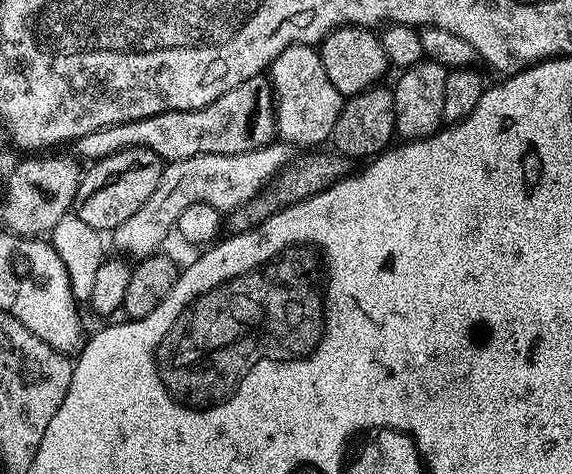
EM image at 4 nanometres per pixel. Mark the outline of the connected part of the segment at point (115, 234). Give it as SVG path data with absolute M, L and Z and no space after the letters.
M272 143L237 155L197 155L164 164L153 195L149 195L149 199L137 207L136 213L129 215L129 219L125 219L125 223L110 234L115 244L114 252L127 259L142 259L160 252L164 248L163 240L167 232L170 229L172 232L181 211L185 211L185 207L193 207L193 203L209 203L209 207L220 211L239 209L263 192L275 176L290 164L293 160L291 152L292 146L287 143Z

